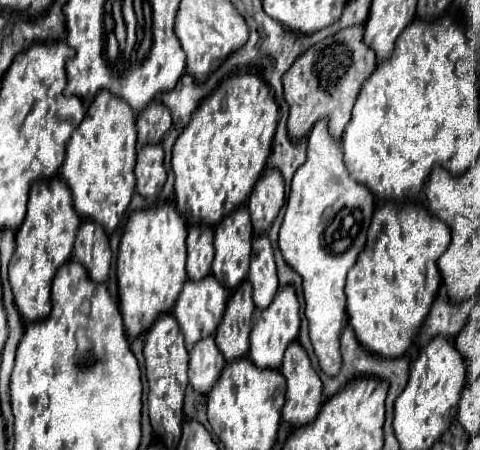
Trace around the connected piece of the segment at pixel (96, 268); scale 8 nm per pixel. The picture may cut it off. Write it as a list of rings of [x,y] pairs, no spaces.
[[[92,220],[82,222],[74,242],[72,256],[86,268],[88,278],[92,282],[100,284],[108,280],[110,260],[112,260],[110,244],[108,244],[106,232],[98,228],[98,224],[94,224]]]

